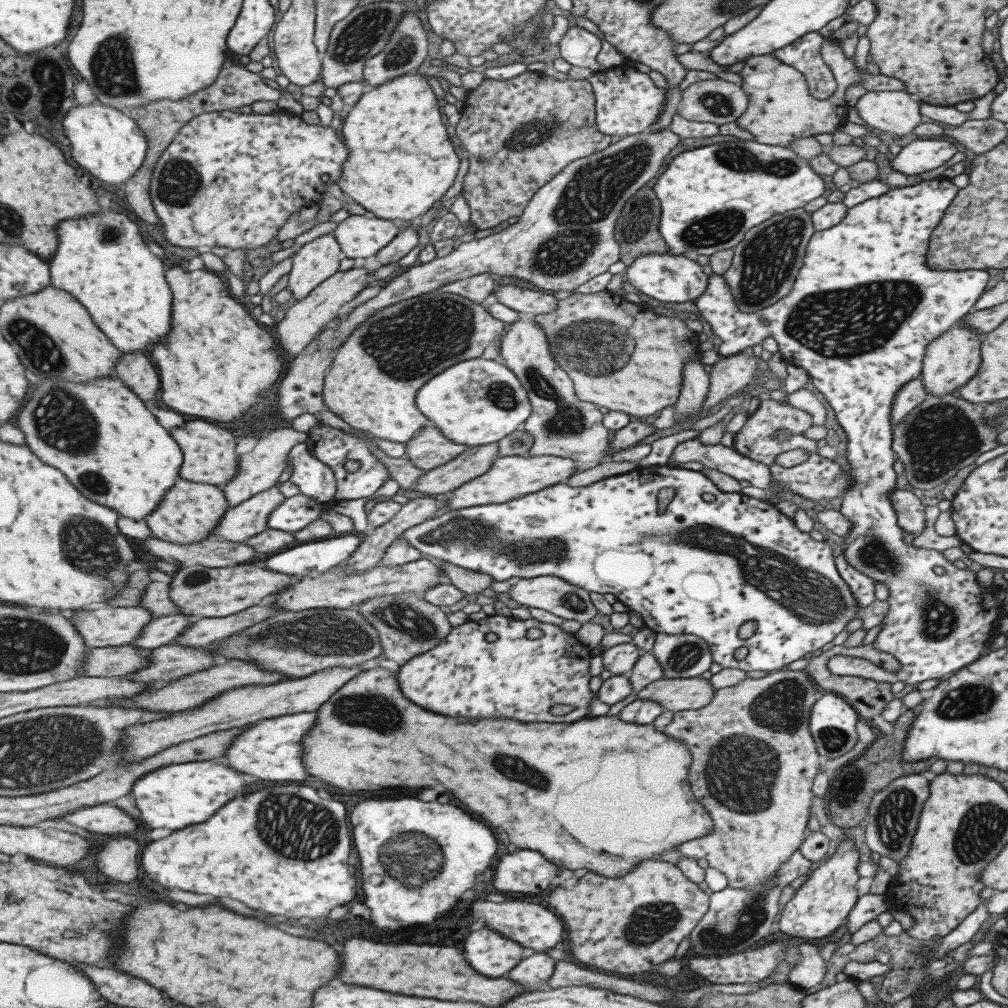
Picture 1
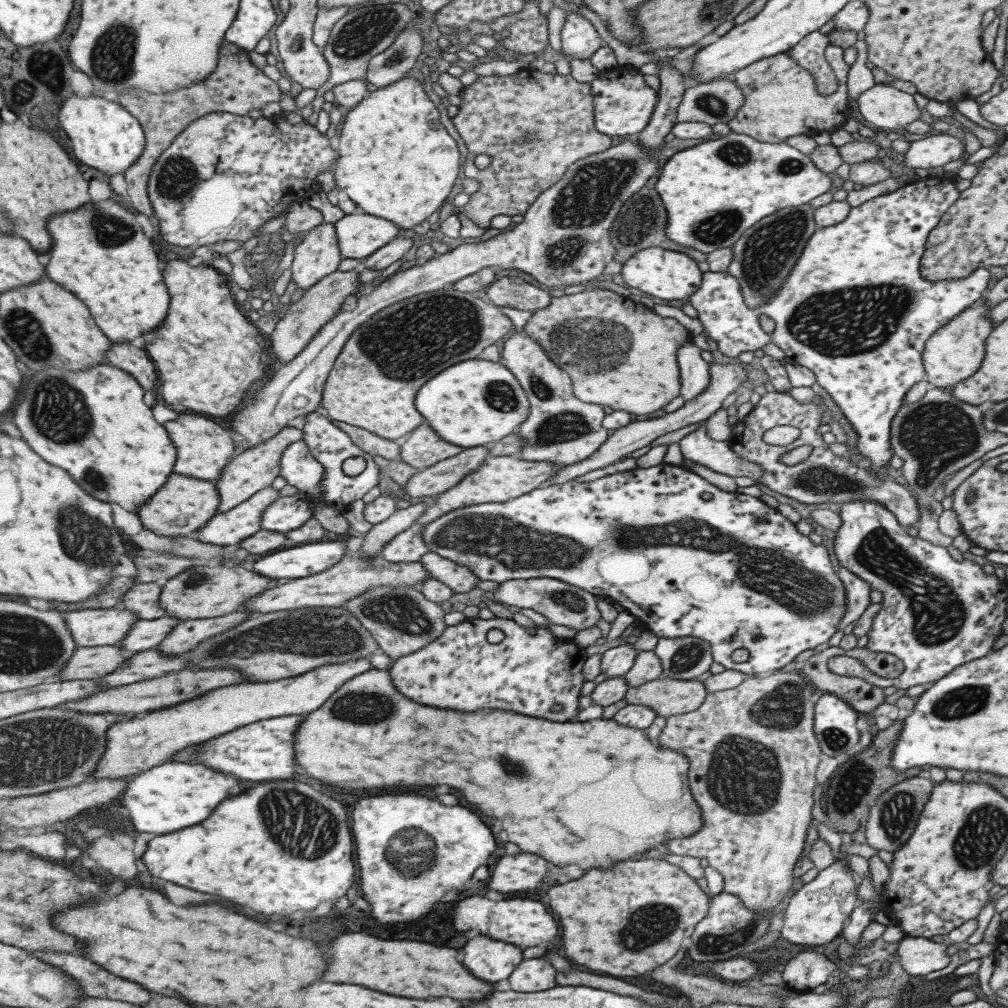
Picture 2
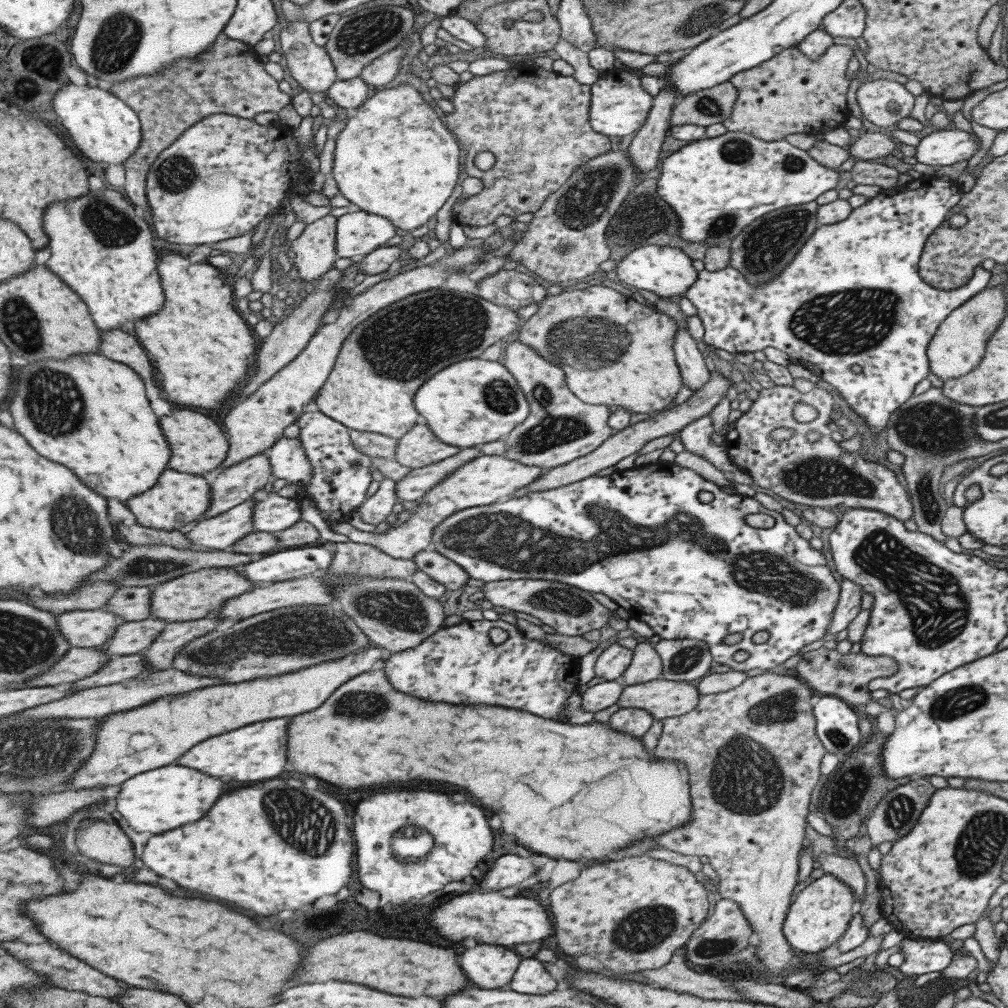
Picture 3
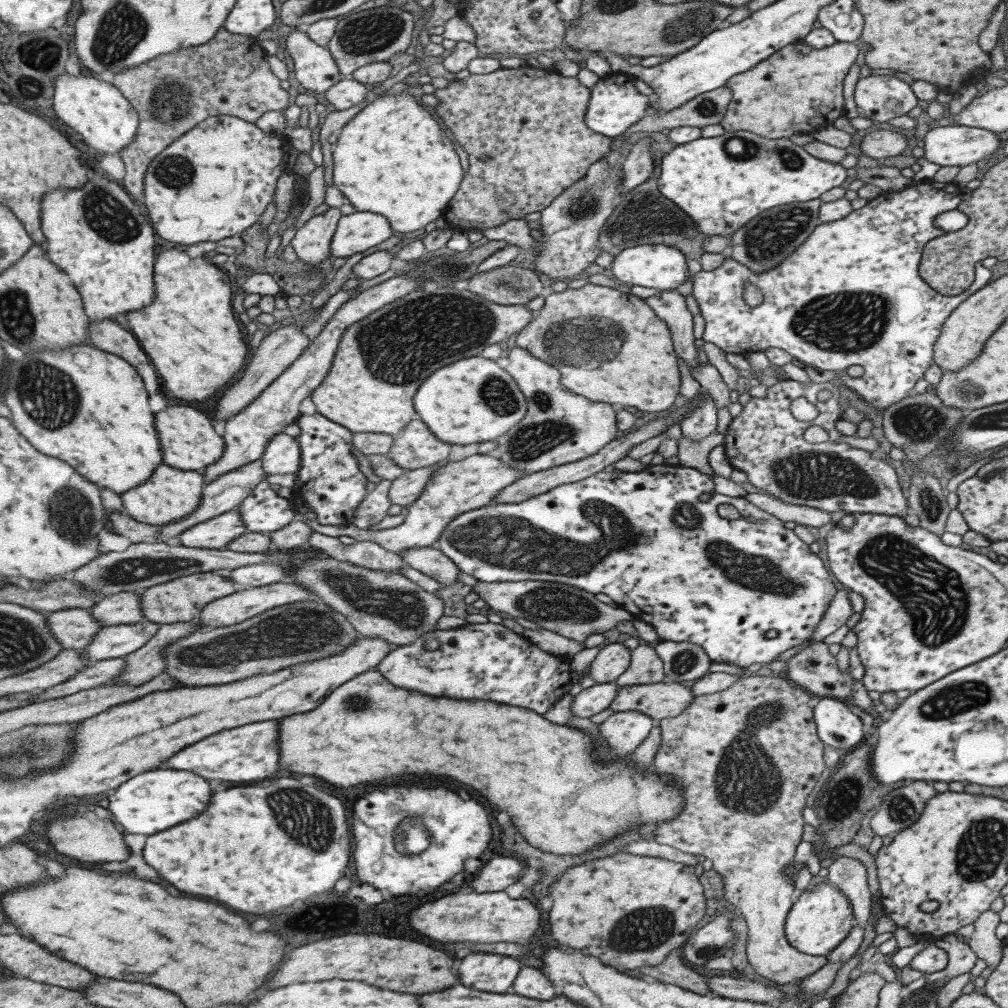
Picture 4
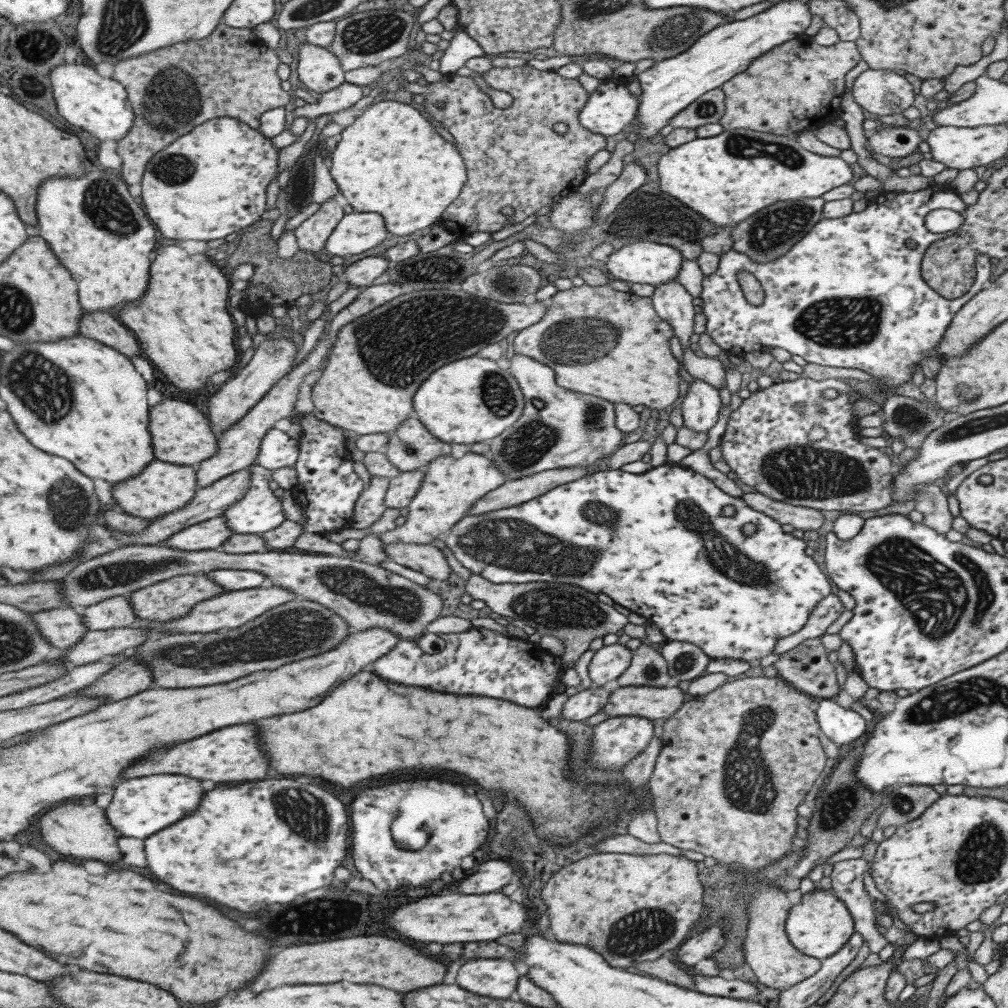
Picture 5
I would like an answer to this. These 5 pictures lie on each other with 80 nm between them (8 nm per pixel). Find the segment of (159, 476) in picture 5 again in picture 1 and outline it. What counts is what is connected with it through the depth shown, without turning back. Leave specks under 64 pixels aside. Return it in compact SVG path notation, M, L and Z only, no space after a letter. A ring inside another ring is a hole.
M180 477L157 506L158 508L145 518L147 526L153 537L173 544L191 544L205 540L219 524L222 514L228 508L220 486L189 482Z

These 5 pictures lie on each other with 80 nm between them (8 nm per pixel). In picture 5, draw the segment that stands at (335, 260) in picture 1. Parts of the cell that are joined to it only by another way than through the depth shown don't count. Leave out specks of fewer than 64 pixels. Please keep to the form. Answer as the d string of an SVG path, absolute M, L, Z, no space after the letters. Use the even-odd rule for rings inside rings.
M333 198L321 203L317 211L294 230L297 249L310 255L323 251L325 240L343 217L343 209Z

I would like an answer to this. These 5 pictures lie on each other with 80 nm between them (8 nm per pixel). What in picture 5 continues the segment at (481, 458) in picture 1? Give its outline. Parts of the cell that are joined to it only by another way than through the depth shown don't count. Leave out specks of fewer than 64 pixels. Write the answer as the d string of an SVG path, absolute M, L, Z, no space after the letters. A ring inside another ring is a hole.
M415 469L409 472L400 472L388 480L388 487L383 498L383 506L387 508L403 508L415 497L420 487L424 469Z

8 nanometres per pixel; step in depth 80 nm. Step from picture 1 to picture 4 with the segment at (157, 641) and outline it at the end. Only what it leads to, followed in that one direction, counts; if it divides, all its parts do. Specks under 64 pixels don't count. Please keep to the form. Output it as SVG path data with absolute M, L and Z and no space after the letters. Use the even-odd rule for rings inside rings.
M141 620L133 624L104 627L81 652L91 662L125 657L141 648L156 633L158 625Z

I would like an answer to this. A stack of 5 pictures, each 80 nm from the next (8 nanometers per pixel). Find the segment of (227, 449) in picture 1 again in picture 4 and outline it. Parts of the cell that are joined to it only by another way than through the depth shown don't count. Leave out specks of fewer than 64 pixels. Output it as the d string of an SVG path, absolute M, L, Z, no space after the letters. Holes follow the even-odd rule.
M173 405L167 410L156 412L157 434L161 434L162 463L179 470L199 470L213 464L224 451L221 433L213 429L210 419L201 411L188 405Z

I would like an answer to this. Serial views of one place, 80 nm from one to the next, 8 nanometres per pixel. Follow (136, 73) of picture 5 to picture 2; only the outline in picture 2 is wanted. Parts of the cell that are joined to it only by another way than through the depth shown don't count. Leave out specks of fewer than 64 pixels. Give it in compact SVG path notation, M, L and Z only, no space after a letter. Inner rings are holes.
M222 38L219 45L216 69L208 74L201 82L184 86L170 92L149 93L147 90L127 90L121 94L122 105L125 110L135 115L144 132L144 147L136 160L125 173L125 192L121 198L131 204L133 210L151 216L151 206L148 197L148 176L152 166L159 160L159 156L173 140L188 126L188 124L203 116L213 114L215 111L227 111L239 116L246 115L249 110L260 110L268 102L277 102L280 91L261 69L257 69L247 59L247 51L227 42Z

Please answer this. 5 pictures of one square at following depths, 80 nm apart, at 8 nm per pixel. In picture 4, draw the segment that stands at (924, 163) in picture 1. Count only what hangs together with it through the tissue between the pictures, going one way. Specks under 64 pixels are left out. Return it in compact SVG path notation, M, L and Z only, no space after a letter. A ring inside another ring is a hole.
M947 125L928 130L922 139L923 158L939 166L958 166L989 158L1001 142L992 130Z

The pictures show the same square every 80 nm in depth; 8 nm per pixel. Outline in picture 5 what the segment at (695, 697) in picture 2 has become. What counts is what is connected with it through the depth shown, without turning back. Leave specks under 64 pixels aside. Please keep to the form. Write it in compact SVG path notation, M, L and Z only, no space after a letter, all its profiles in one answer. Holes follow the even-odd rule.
M675 685L626 686L609 693L601 713L609 718L637 716L649 721L667 719L682 706L684 693Z

